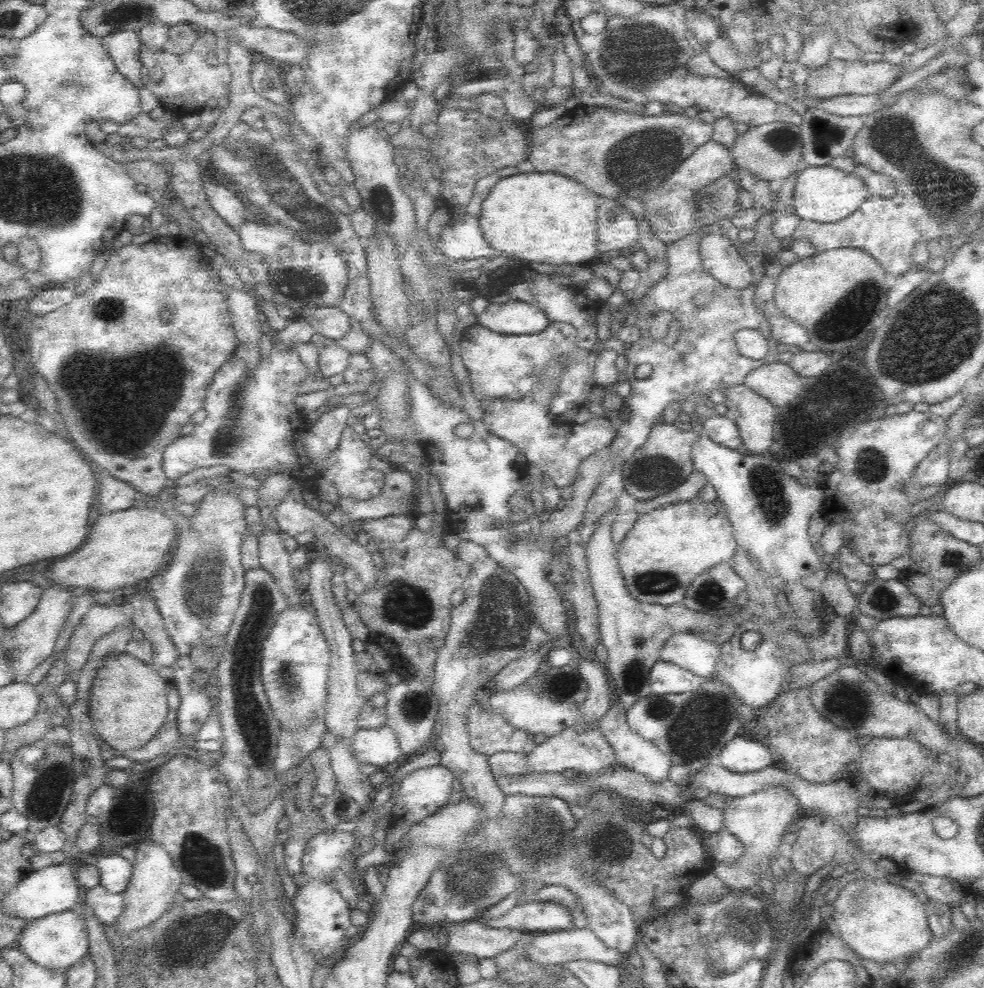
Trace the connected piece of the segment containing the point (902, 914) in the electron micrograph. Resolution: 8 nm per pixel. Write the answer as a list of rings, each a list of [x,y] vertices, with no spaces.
[[[866,875],[847,882],[832,905],[831,918],[840,930],[840,939],[872,968],[873,961],[878,966],[878,963],[897,963],[908,959],[928,947],[933,938],[926,906],[920,903],[918,896],[882,877]]]

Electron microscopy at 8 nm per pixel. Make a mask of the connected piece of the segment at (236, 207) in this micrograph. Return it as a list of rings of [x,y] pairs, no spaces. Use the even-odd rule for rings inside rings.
[[[206,180],[204,193],[206,193],[208,202],[218,213],[218,216],[223,218],[232,228],[238,229],[250,219],[242,200],[232,190],[228,190],[226,186],[222,186],[214,180]]]

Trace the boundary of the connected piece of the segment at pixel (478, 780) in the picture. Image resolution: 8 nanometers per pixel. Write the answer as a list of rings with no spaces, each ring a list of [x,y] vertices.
[[[489,555],[470,564],[470,572],[460,588],[465,593],[464,600],[451,612],[448,634],[436,657],[431,684],[438,697],[438,719],[442,720],[437,742],[439,765],[449,768],[455,778],[460,779],[465,796],[479,802],[486,820],[492,820],[500,816],[506,794],[490,771],[489,757],[471,748],[467,712],[495,674],[513,660],[548,644],[550,635],[536,623],[524,585]]]

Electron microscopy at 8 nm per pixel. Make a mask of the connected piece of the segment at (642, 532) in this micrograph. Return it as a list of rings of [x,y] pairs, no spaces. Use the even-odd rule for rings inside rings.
[[[696,496],[696,500],[668,504],[666,508],[658,508],[654,512],[642,514],[638,518],[638,522],[634,524],[634,528],[617,546],[614,556],[620,567],[620,574],[624,577],[626,589],[636,601],[664,606],[684,605],[684,594],[690,588],[692,580],[700,572],[712,568],[714,564],[731,561],[736,548],[738,547],[733,536],[732,526],[728,522],[725,512],[718,510],[716,504],[706,504]]]

